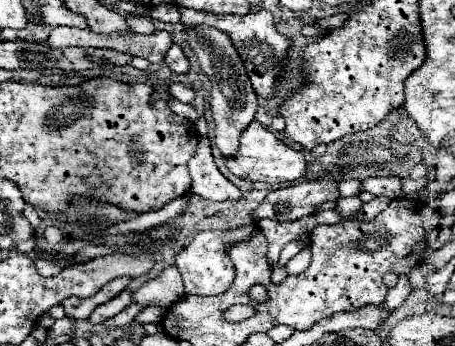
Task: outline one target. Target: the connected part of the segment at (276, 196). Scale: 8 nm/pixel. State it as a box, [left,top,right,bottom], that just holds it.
[252,177,340,225]

